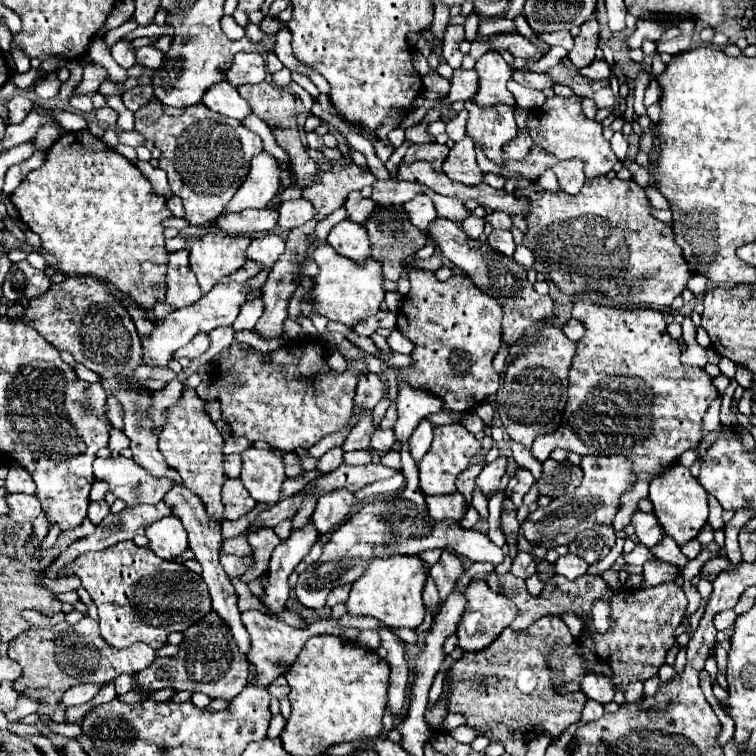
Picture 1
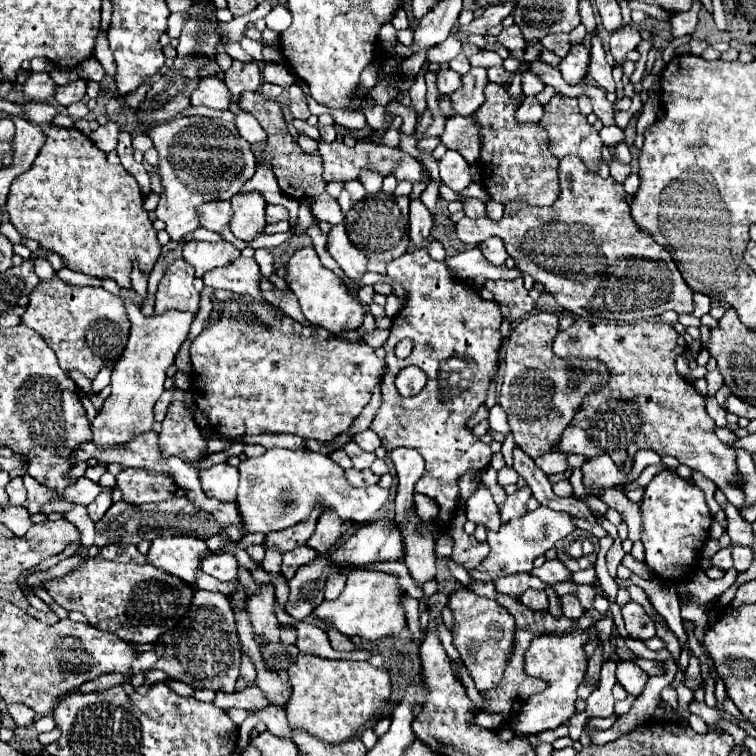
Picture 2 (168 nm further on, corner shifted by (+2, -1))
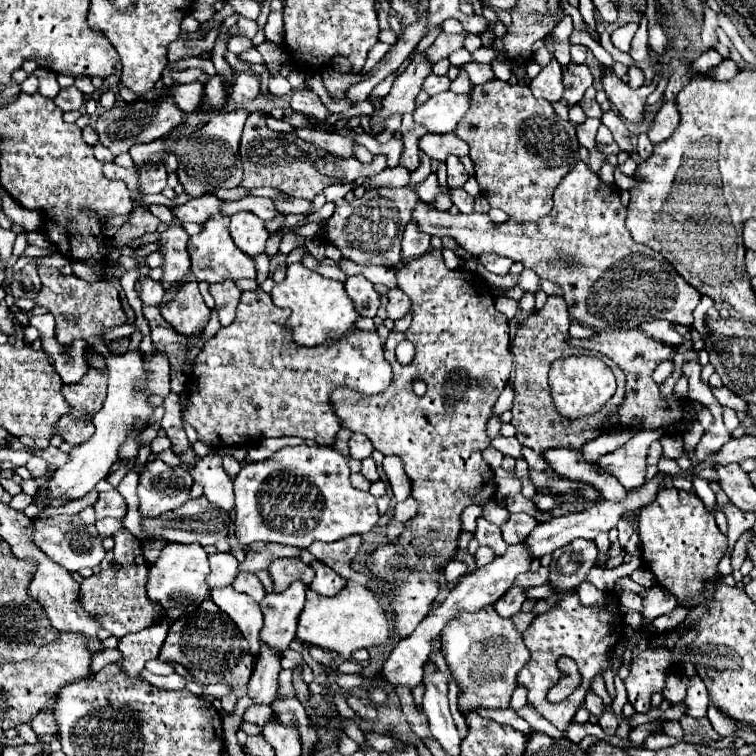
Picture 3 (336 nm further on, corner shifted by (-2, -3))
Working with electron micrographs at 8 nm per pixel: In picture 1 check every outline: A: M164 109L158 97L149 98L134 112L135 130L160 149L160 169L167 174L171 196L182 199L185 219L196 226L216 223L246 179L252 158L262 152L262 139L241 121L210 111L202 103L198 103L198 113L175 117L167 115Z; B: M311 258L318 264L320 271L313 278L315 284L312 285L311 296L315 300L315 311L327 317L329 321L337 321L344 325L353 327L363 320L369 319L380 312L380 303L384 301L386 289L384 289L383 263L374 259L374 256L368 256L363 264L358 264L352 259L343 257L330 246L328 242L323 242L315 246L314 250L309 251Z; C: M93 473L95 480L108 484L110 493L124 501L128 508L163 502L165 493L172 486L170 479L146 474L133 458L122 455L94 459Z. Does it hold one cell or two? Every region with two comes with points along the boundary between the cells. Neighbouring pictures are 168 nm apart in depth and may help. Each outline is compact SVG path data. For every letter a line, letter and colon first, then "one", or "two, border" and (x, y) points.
A: one
B: one
C: one

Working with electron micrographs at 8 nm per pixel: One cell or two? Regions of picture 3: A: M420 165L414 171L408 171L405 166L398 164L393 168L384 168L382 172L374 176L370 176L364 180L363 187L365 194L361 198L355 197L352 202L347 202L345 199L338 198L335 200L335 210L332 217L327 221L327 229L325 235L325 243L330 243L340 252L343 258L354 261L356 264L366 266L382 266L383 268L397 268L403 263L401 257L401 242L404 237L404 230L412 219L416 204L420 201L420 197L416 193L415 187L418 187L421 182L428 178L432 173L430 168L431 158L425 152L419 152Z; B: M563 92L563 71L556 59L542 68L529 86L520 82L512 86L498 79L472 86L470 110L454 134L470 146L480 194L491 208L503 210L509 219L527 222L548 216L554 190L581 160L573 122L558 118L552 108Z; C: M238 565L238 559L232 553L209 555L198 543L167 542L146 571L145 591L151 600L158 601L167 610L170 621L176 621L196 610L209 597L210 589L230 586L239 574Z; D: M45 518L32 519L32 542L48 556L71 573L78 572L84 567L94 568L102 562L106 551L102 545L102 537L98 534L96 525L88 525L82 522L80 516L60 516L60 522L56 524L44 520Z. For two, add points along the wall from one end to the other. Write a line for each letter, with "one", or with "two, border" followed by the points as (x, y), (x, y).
A: two, border (410, 171), (409, 181), (406, 184), (365, 190)
B: two, border (529, 86), (529, 90), (536, 97), (543, 97), (551, 103)
C: two, border (208, 554), (209, 569), (206, 574), (206, 583), (209, 589)
D: one

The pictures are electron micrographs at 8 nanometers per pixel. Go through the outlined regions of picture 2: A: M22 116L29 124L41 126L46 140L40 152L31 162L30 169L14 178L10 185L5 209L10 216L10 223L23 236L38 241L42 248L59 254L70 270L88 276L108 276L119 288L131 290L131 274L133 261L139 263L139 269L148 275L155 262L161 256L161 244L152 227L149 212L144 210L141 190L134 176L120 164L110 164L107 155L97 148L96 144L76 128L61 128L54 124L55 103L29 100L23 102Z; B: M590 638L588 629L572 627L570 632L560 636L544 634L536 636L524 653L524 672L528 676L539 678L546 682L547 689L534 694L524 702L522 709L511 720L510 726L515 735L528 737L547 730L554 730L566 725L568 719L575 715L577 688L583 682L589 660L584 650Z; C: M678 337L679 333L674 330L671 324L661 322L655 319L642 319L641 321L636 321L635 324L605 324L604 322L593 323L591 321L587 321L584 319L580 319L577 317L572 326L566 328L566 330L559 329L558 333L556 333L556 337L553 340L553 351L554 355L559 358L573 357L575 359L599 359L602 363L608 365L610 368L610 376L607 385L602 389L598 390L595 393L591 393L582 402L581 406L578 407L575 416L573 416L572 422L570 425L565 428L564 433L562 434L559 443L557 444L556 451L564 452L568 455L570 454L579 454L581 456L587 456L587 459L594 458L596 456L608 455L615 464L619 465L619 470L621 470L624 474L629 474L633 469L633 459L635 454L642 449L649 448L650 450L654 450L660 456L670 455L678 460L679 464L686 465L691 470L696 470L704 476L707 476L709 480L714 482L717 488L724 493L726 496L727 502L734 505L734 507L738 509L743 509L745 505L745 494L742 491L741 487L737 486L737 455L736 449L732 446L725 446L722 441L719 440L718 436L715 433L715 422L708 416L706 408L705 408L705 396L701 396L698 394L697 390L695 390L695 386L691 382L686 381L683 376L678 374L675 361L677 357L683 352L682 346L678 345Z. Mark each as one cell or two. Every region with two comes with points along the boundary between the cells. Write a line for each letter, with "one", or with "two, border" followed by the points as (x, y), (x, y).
A: one
B: one
C: one

